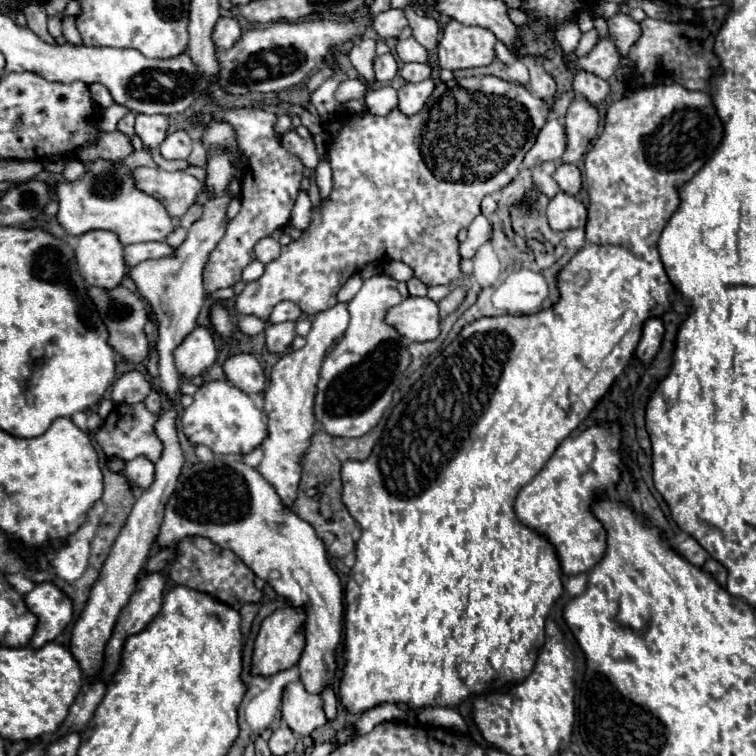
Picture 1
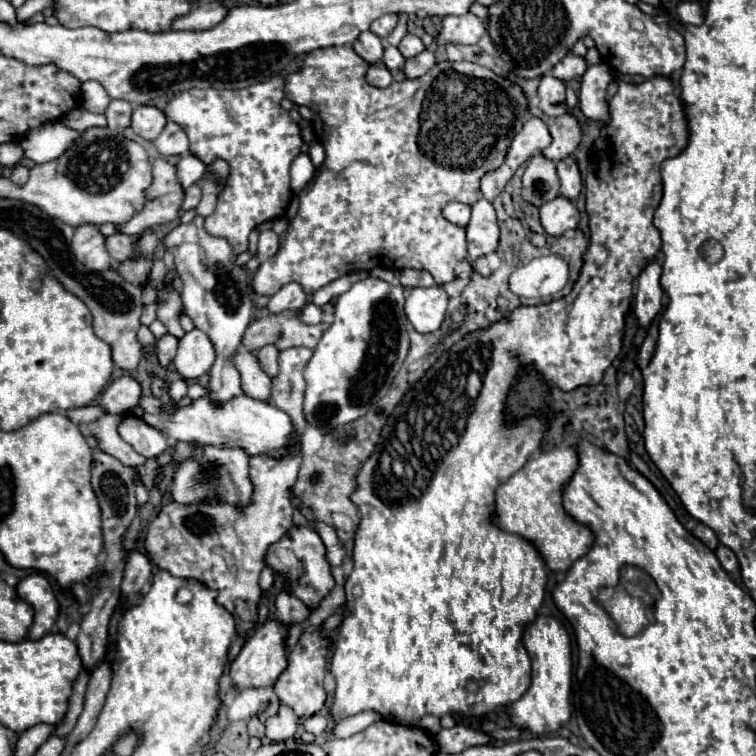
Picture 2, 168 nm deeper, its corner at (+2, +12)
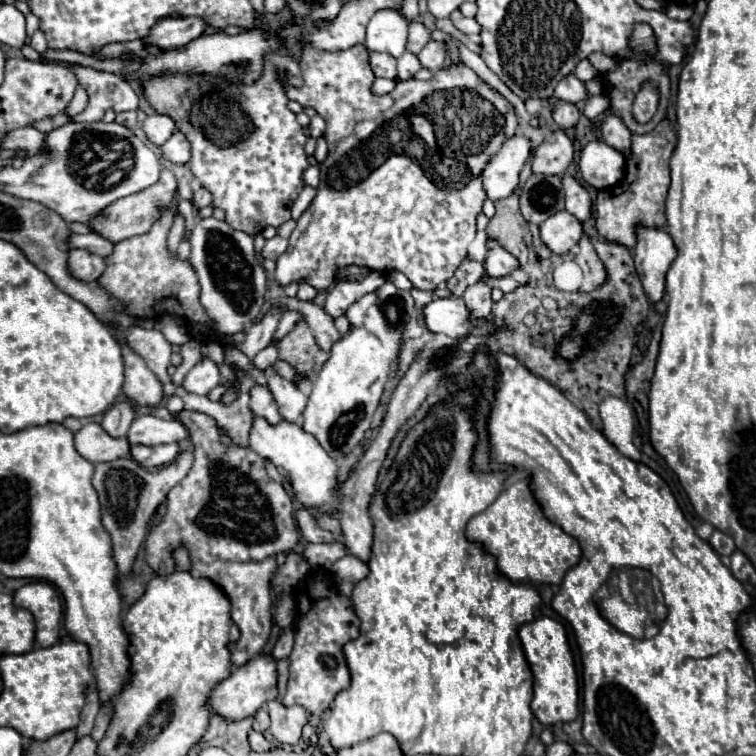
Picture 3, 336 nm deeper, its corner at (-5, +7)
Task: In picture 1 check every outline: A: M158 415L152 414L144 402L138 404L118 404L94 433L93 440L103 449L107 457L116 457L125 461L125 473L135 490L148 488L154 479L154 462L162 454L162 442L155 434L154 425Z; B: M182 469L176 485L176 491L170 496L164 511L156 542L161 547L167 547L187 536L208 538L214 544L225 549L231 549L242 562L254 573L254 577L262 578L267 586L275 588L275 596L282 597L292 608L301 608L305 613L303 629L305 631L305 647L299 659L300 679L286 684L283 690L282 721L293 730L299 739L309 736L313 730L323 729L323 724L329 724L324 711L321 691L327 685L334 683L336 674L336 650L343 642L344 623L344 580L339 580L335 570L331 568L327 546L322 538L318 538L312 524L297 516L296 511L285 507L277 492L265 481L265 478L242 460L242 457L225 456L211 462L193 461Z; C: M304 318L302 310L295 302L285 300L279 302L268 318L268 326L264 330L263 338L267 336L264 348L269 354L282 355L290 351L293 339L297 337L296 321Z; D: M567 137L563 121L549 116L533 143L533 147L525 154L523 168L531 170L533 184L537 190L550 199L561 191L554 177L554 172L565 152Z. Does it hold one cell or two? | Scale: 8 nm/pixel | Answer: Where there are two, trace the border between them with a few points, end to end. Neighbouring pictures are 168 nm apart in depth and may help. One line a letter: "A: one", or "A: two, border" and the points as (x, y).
A: two, border (153, 462), (143, 455), (138, 455), (126, 463)
B: two, border (300, 678), (300, 681), (310, 693), (319, 694)
C: two, border (295, 322), (288, 319), (277, 323), (268, 323)
D: two, border (557, 163), (546, 160), (529, 168)

